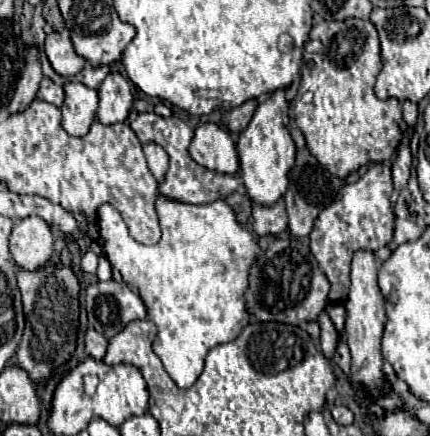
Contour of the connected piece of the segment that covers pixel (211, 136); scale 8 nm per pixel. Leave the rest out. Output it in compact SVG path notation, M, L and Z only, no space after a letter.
M203 123L195 127L189 145L189 155L195 163L211 171L229 175L239 173L239 155L235 143L229 133L215 123Z

